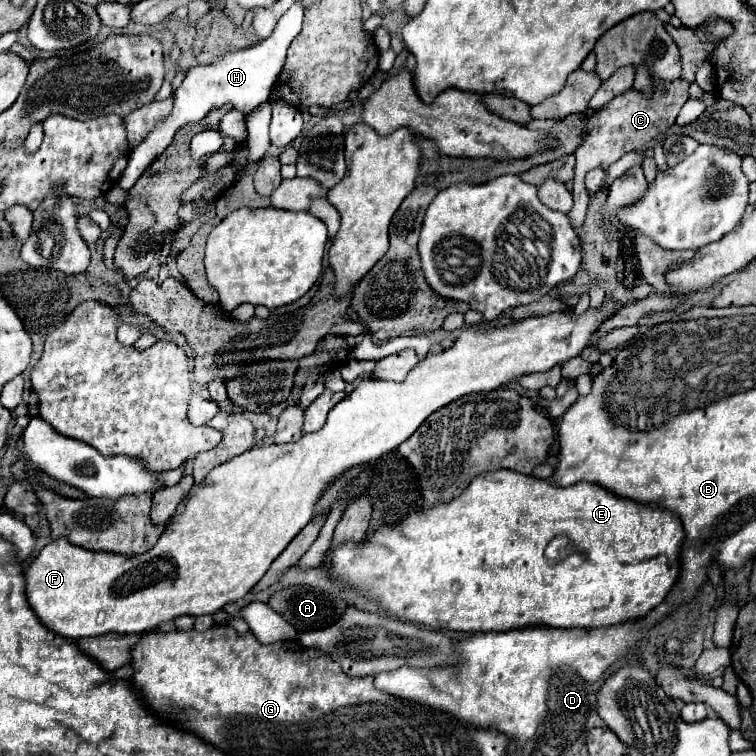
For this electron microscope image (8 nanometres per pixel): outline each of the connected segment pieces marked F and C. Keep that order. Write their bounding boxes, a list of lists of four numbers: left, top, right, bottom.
[[23,296,621,640],[567,78,689,230]]

